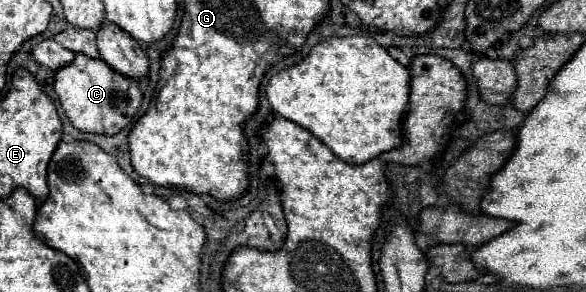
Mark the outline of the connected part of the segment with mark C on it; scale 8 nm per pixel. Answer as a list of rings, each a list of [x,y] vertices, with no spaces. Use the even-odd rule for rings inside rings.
[[[81,53],[75,55],[71,65],[61,67],[61,71],[55,73],[55,93],[75,129],[99,135],[117,135],[125,129],[143,101],[137,81],[129,81],[119,73],[113,73],[105,61],[91,61]]]

